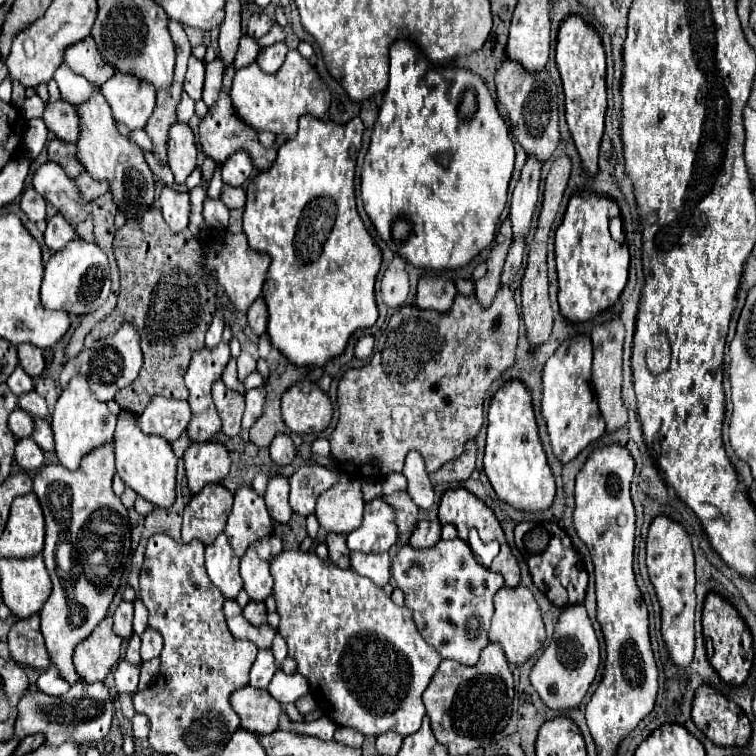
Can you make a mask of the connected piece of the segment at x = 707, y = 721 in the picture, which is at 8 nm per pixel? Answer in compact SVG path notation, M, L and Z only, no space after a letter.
M705 683L695 691L691 717L715 745L745 745L751 737L751 725L743 709Z

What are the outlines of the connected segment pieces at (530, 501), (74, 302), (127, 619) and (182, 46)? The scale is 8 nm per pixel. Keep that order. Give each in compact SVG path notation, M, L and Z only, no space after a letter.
M509 379L491 397L487 415L487 445L483 471L487 473L499 499L511 503L517 509L543 511L553 503L555 479L539 439L531 393L521 379Z
M75 237L61 251L55 251L47 261L45 279L41 285L41 301L47 309L63 309L75 315L87 315L99 309L99 305L107 299L109 289L111 289L111 279L109 279L107 255L101 251L97 243L87 243Z
M121 601L113 619L115 619L115 625L113 625L115 633L119 633L121 639L129 639L133 635L133 629L131 629L131 625L133 625L133 603Z
M169 21L169 31L171 31L173 43L175 43L175 51L177 51L175 69L187 69L187 59L191 55L191 45L189 45L189 39L183 31L183 25L177 23L177 21Z

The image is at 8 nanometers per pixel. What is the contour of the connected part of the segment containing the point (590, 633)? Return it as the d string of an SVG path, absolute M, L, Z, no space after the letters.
M583 603L565 605L561 609L549 647L539 655L539 659L531 669L531 685L537 689L543 703L551 709L577 707L597 675L599 661L601 661L599 641L589 621L585 605Z

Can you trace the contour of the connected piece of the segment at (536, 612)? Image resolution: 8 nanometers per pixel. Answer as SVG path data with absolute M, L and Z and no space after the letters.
M503 585L495 593L495 615L491 619L491 629L489 629L489 639L501 643L507 661L515 665L523 665L535 651L539 651L545 643L545 625L541 619L541 609L531 593L531 589L517 585L517 587L507 587Z

